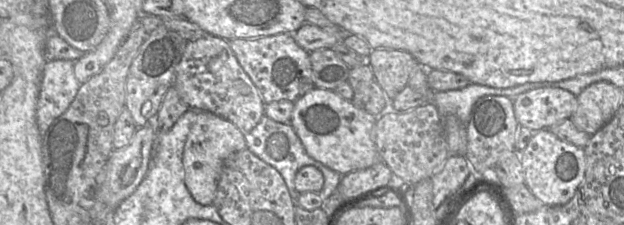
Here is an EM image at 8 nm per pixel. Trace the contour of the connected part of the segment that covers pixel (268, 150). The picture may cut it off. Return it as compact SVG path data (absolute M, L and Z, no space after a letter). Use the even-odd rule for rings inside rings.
M264 115L260 122L251 131L244 133L244 136L246 148L261 160L273 166L281 174L295 205L299 205L298 197L300 194L295 188L295 176L298 170L304 166L315 166L322 172L324 176L324 185L319 194L323 200L327 199L334 191L337 190L341 180L341 174L308 155L291 123L276 122Z

